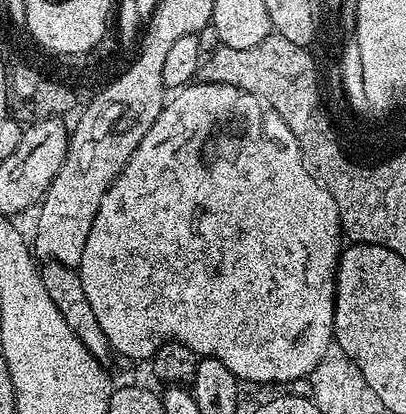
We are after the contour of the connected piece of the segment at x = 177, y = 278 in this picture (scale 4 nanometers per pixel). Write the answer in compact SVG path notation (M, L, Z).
M191 81L186 87L180 87L174 92L175 95L166 100L163 105L163 110L160 111L158 117L153 121L151 128L145 133L143 140L133 149L130 157L127 159L127 163L124 164L122 170L114 179L107 185L106 191L99 197L99 204L95 210L95 216L91 219L91 225L86 231L86 235L83 241L83 251L80 253L79 262L77 264L77 270L79 272L79 284L81 289L85 293L85 301L89 305L89 309L93 313L93 317L97 317L97 325L101 325L101 333L105 333L107 338L107 346L112 352L115 351L119 355L124 355L127 359L143 359L143 361L150 360L152 353L156 351L160 345L165 342L180 343L185 345L191 350L197 357L211 356L216 358L217 361L221 361L222 365L225 365L229 369L230 373L235 375L237 380L247 383L291 383L294 379L303 380L310 374L310 371L317 366L320 361L320 357L327 354L328 347L333 343L333 322L335 320L335 269L339 264L339 252L341 250L341 228L339 226L339 214L337 213L337 207L333 205L333 197L329 197L329 193L326 189L317 182L313 176L307 171L307 168L303 167L302 161L299 160L299 156L294 150L289 149L286 151L283 147L278 147L275 144L275 139L270 134L266 135L261 145L245 145L239 153L241 155L235 155L235 163L261 163L257 165L257 181L157 181L157 171L153 169L151 171L151 163L197 163L195 157L181 157L177 155L179 153L179 147L191 147L189 141L183 141L187 137L193 137L193 135L201 135L205 129L209 129L209 125L213 125L217 119L221 119L227 109L231 107L229 101L227 101L227 95L231 95L229 91L229 85L221 85L220 83L204 83L202 81Z

